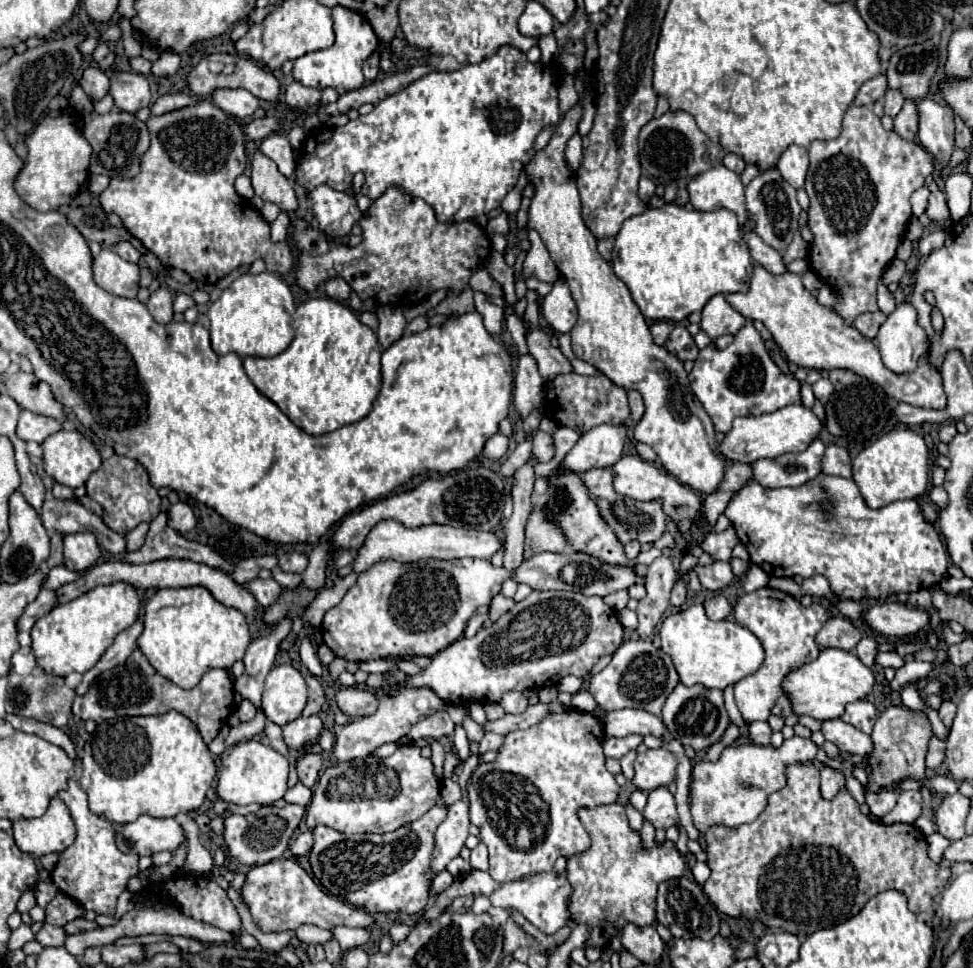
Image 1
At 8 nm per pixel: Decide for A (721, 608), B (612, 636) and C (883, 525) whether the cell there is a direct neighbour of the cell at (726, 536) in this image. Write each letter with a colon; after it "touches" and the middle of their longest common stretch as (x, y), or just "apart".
A: apart
B: apart
C: touches (736, 532)

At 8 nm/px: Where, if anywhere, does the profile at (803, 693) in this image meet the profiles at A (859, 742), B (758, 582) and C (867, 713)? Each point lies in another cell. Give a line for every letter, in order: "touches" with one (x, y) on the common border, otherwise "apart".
A: touches (830, 719)
B: apart
C: touches (851, 701)

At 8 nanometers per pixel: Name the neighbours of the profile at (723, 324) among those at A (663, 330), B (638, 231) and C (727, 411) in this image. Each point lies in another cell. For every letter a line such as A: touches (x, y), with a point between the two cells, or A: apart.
A: apart
B: touches (710, 298)
C: touches (740, 328)

